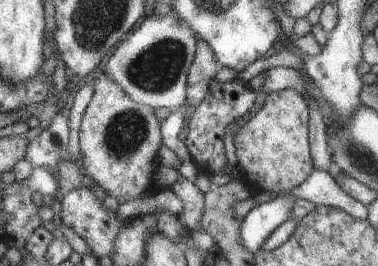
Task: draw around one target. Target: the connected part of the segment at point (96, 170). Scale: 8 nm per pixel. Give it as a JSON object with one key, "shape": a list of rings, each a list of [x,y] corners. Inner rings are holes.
{"shape":[[[104,70],[98,73],[93,84],[93,96],[83,114],[79,144],[83,155],[83,167],[87,174],[118,203],[145,197],[159,190],[153,181],[153,169],[157,163],[157,149],[161,145],[159,122],[151,107],[136,104],[111,79]]]}

